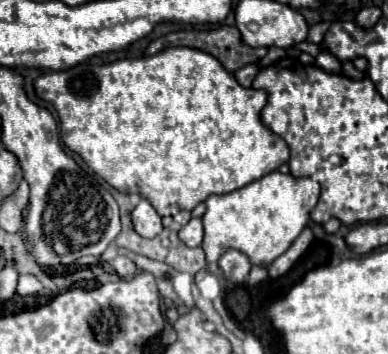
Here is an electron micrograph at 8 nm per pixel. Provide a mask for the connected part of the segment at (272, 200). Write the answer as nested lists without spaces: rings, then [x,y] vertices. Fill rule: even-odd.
[[[272,171],[232,193],[210,195],[206,199],[208,209],[202,217],[202,249],[208,265],[214,265],[224,249],[238,249],[246,253],[254,265],[268,267],[302,233],[304,225],[310,221],[310,211],[316,207],[318,197],[320,185],[314,179],[292,177],[290,173],[280,171]]]

